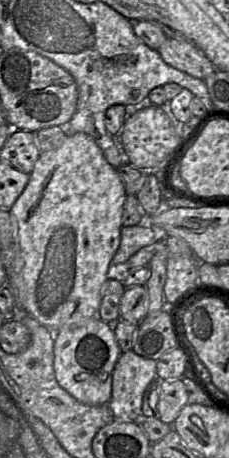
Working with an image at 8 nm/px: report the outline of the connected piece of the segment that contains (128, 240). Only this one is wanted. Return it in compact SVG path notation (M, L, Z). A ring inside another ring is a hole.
M147 221L138 225L123 227L121 229L120 246L113 257L112 264L127 262L137 251L160 241L166 236L168 235L160 233Z

